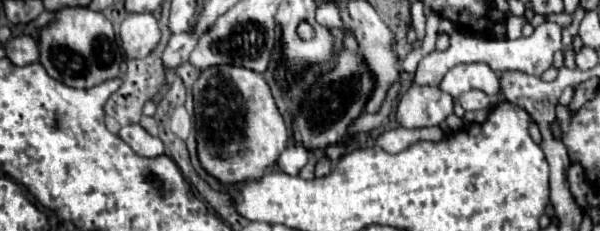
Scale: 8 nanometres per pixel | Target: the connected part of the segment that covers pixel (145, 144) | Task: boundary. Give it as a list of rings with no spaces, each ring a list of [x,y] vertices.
[[[139,124],[133,126],[123,126],[119,132],[119,138],[131,146],[131,150],[143,158],[157,158],[165,154],[163,142],[159,138],[149,136]]]

